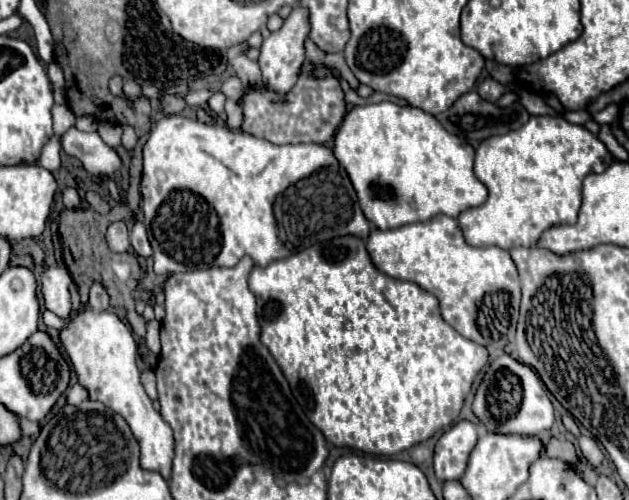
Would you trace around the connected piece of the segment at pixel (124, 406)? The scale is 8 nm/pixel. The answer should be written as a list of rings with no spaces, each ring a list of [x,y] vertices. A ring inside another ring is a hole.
[[[101,282],[91,284],[89,302],[77,314],[67,318],[67,326],[59,330],[59,340],[77,376],[77,382],[89,392],[89,400],[103,402],[113,412],[121,414],[129,424],[135,440],[139,442],[141,468],[159,472],[165,480],[169,480],[171,460],[175,456],[171,426],[153,408],[149,396],[143,390],[139,380],[141,372],[137,368],[137,344],[123,320],[111,312],[109,294]],[[97,340],[103,340],[103,344]]]

